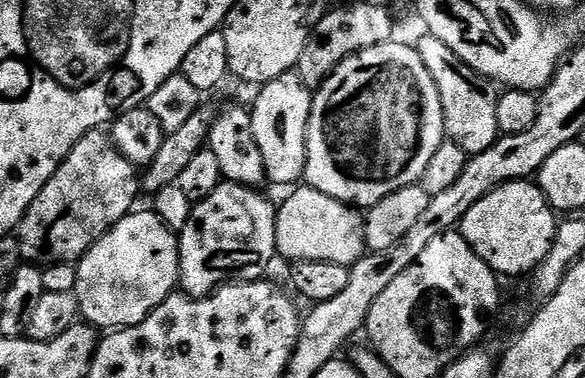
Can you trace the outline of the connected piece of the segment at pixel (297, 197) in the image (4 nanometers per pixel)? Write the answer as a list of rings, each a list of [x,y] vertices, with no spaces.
[[[296,187],[276,211],[276,251],[288,263],[297,261],[325,261],[353,266],[366,252],[364,217],[359,208],[344,201],[330,199],[322,191]]]

